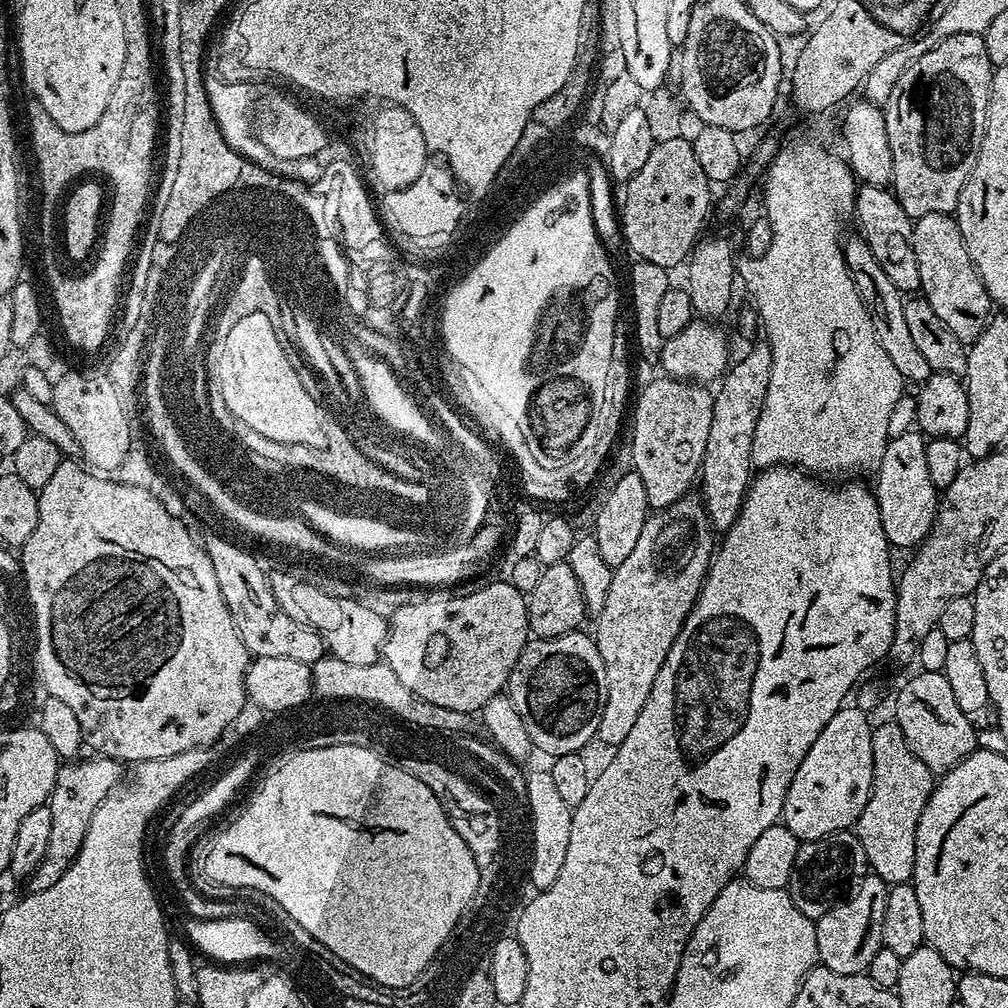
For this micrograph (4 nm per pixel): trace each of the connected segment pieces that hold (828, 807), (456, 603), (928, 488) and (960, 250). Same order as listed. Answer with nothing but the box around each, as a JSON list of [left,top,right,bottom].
[[782,706,874,842],[383,582,530,713],[874,431,938,549],[911,212,994,346]]

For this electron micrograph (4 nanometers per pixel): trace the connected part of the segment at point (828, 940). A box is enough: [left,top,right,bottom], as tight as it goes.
[816,875,889,974]

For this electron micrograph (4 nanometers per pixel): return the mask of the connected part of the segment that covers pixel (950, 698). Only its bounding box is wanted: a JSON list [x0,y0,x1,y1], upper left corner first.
[896,671,977,774]

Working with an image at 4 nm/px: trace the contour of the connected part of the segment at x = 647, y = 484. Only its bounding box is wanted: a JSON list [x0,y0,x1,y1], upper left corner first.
[631,374,714,510]

